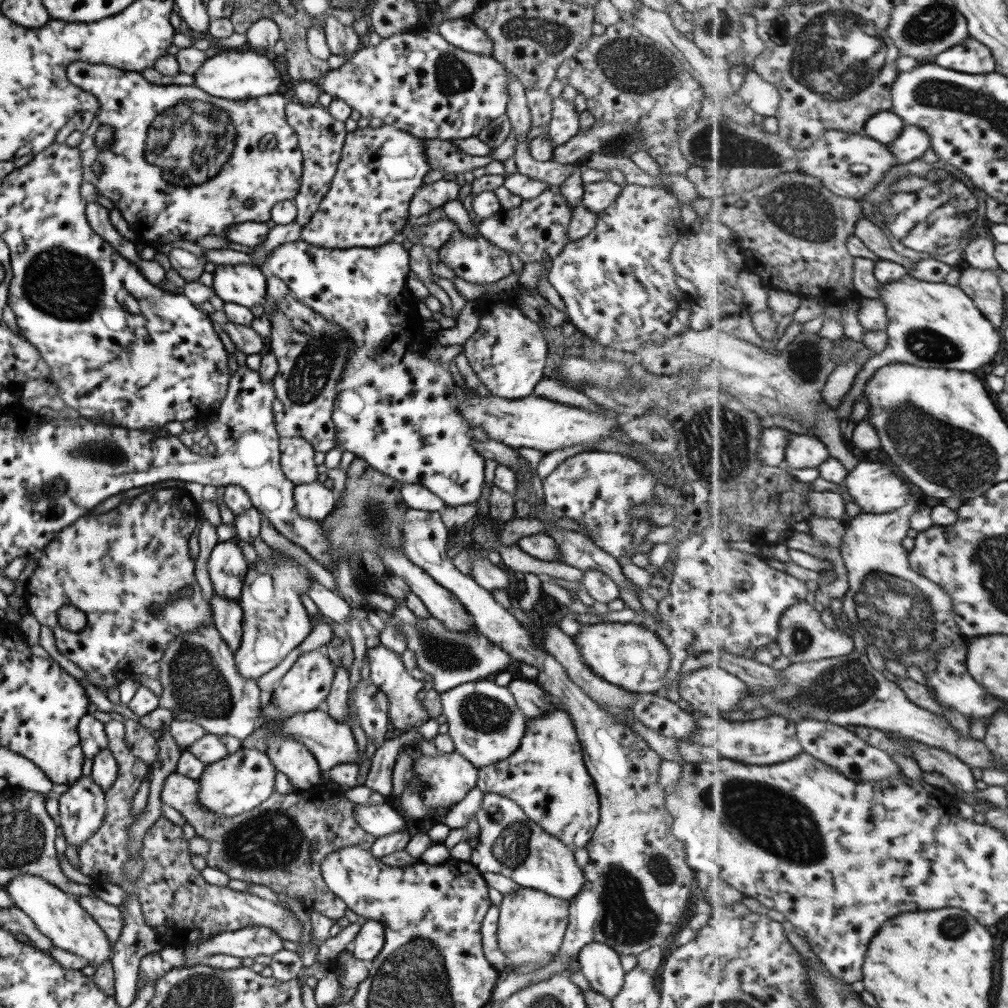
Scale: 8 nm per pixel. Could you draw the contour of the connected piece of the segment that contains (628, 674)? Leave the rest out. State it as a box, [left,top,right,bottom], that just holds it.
[573,622,670,693]

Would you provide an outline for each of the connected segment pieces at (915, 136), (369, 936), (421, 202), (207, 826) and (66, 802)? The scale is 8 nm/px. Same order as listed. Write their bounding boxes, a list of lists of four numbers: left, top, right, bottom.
[[889,125,933,164],[351,920,385,963],[408,179,461,217],[161,772,377,923],[58,775,107,849]]

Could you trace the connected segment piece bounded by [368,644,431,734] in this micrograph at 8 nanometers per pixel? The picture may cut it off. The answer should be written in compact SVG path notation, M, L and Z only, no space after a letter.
M379 644L368 649L369 667L371 681L387 696L389 705L387 715L390 721L391 733L410 731L417 726L422 726L431 719L423 702L416 697L422 688L428 686L428 681L417 680L411 673L406 671L400 653L390 650Z

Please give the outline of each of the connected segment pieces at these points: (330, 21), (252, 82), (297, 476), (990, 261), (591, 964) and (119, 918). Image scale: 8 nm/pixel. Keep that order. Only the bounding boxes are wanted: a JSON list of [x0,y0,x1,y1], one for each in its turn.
[[324,17,362,57],[193,48,282,100],[279,436,318,485],[965,226,1000,271],[578,942,624,1002],[74,895,124,952]]

